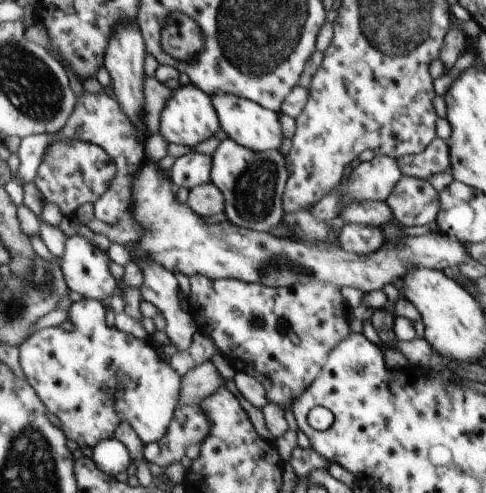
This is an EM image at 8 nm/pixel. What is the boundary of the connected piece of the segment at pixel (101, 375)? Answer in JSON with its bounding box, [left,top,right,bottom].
[21,298,184,449]

